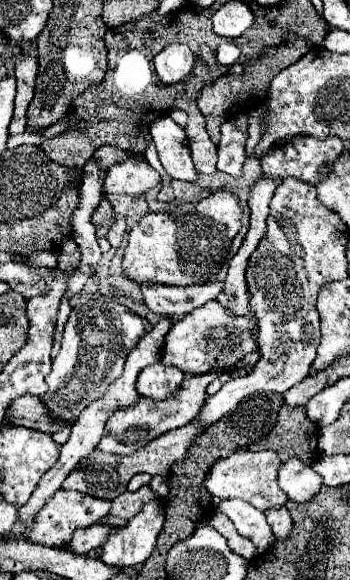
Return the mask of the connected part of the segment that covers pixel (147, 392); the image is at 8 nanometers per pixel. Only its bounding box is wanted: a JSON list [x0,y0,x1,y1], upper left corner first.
[137,363,183,399]

